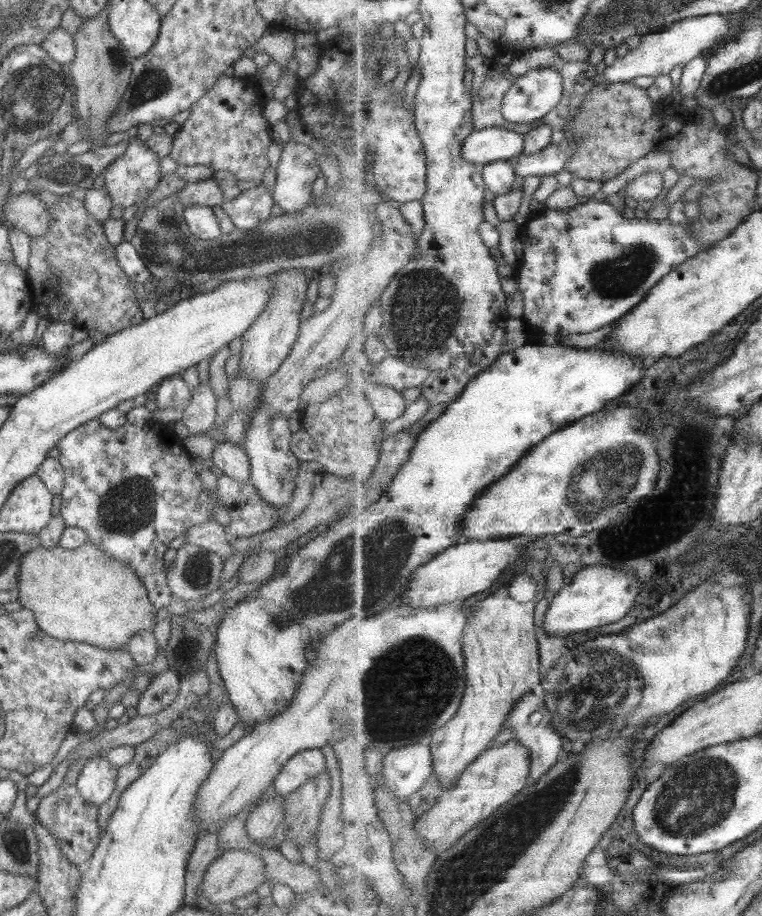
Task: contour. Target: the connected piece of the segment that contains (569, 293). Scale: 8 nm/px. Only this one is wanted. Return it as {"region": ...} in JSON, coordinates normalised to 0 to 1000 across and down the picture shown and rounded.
{"region":[[[768,217],[761,224],[755,227],[741,227],[740,229],[717,229],[710,234],[707,238],[693,240],[689,245],[681,248],[681,260],[686,266],[686,279],[680,287],[677,294],[677,307],[682,320],[686,322],[688,334],[688,352],[690,355],[699,356],[699,358],[707,358],[710,362],[715,365],[736,365],[744,367],[749,365],[773,365],[791,359],[794,356],[799,356],[807,350],[812,350],[814,347],[822,345],[822,343],[831,338],[846,324],[850,323],[852,318],[865,310],[865,307],[886,295],[890,290],[898,288],[907,282],[912,282],[921,271],[915,266],[915,262],[907,258],[909,249],[904,249],[904,245],[900,247],[890,247],[883,245],[878,239],[860,240],[832,238],[823,239],[818,236],[816,231],[812,231],[807,225],[798,223],[795,218],[783,219],[782,217]]]}

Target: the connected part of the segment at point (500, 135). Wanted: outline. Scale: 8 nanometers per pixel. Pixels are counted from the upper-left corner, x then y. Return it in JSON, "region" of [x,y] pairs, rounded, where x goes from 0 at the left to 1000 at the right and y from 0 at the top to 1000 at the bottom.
{"region":[[[642,139],[622,142],[606,159],[608,172],[613,177],[635,181],[651,175],[668,175],[684,170],[688,147],[663,139]]]}

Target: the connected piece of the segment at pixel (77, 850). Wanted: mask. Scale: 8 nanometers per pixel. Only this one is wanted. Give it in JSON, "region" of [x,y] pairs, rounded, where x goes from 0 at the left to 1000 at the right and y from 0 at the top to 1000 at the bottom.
{"region":[[[81,855],[75,861],[54,870],[46,886],[46,895],[60,902],[75,916],[80,930],[93,943],[104,945],[106,941],[118,939],[133,910],[126,896],[129,881],[106,871],[98,857]]]}

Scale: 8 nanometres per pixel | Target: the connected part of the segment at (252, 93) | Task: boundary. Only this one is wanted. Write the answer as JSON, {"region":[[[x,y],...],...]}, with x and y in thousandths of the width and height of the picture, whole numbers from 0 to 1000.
{"region":[[[290,80],[282,92],[277,94],[277,98],[249,116],[251,124],[226,146],[226,160],[220,170],[226,171],[231,179],[243,181],[262,179],[273,181],[278,187],[301,187],[310,194],[316,209],[340,203],[345,194],[345,186],[352,181],[349,166],[358,153],[354,147],[354,136],[344,126],[343,107],[337,103],[340,102],[327,85],[303,84]]]}

